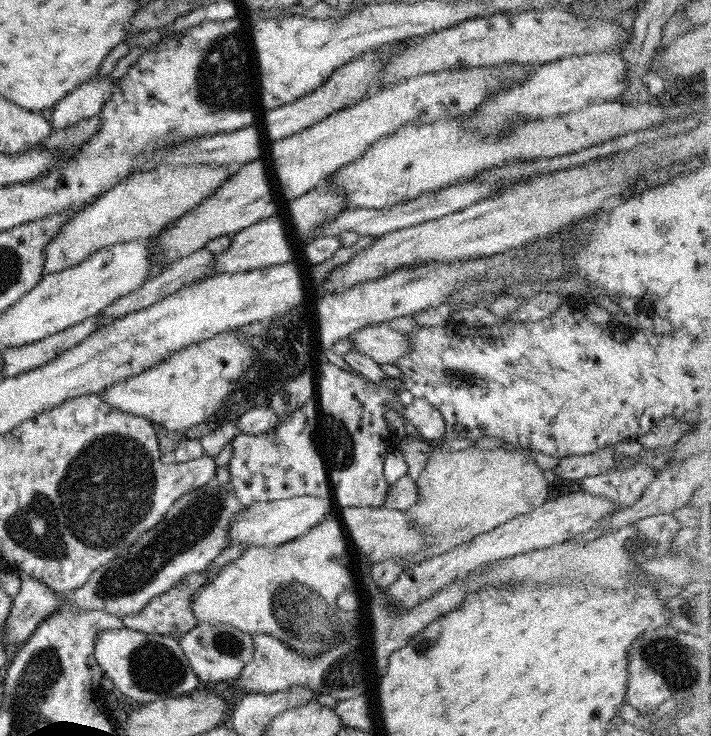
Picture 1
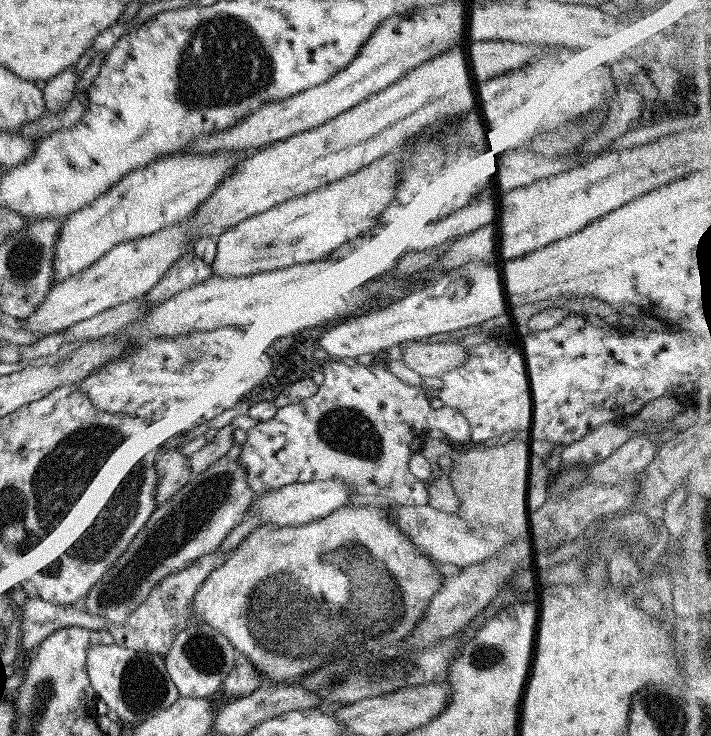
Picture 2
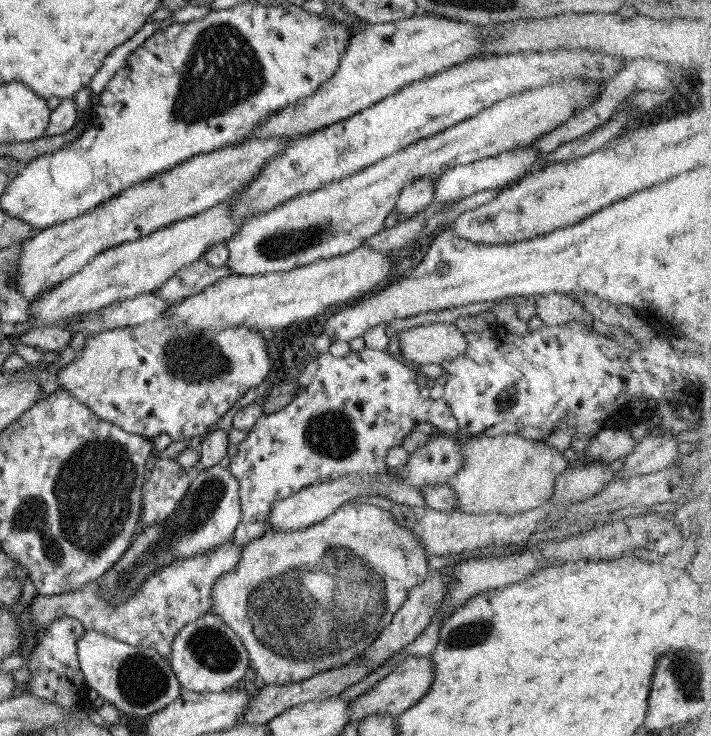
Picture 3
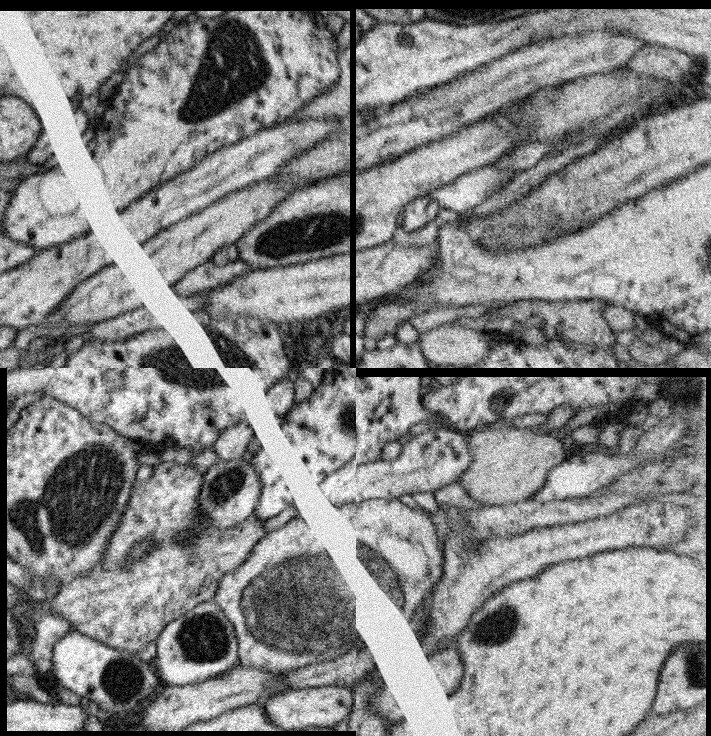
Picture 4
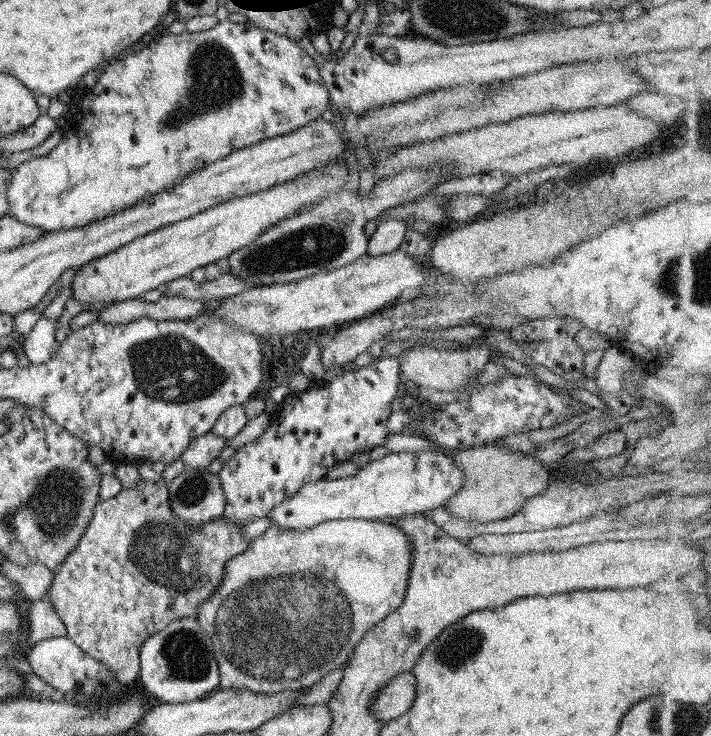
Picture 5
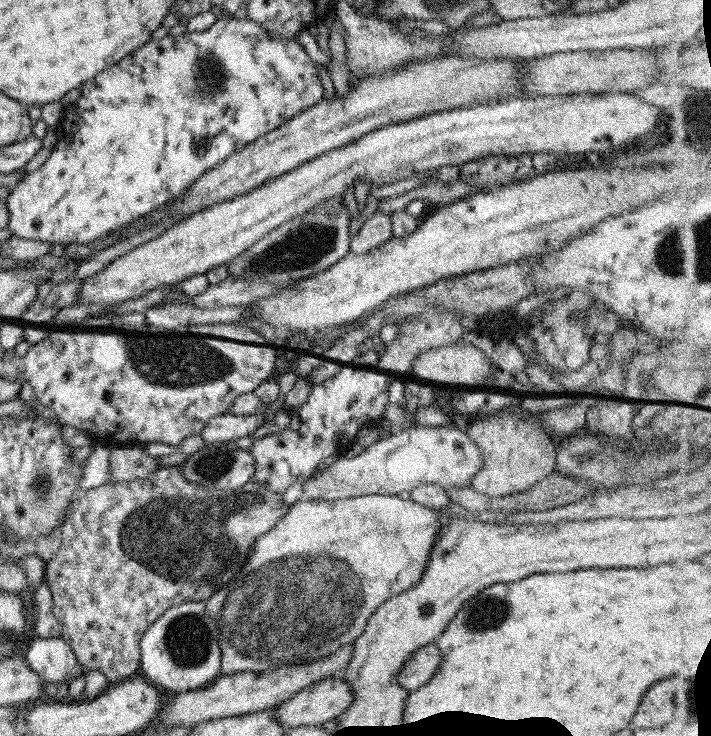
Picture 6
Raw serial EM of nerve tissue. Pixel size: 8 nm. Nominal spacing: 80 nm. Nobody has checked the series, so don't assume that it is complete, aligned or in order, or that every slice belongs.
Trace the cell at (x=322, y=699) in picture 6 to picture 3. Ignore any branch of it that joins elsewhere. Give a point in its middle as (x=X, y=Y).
(x=323, y=720)

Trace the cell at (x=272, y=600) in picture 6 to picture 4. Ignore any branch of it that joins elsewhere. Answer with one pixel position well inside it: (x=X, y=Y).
(x=311, y=588)

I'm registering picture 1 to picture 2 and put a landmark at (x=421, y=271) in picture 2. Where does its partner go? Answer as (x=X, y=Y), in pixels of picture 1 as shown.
(x=377, y=253)

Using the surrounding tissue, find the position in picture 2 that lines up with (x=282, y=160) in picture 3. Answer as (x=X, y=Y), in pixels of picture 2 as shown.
(x=281, y=158)

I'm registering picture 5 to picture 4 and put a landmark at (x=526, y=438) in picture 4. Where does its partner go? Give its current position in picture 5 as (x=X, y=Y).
(x=503, y=465)

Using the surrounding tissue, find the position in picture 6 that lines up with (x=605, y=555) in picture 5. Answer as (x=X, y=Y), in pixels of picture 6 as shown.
(x=613, y=534)

